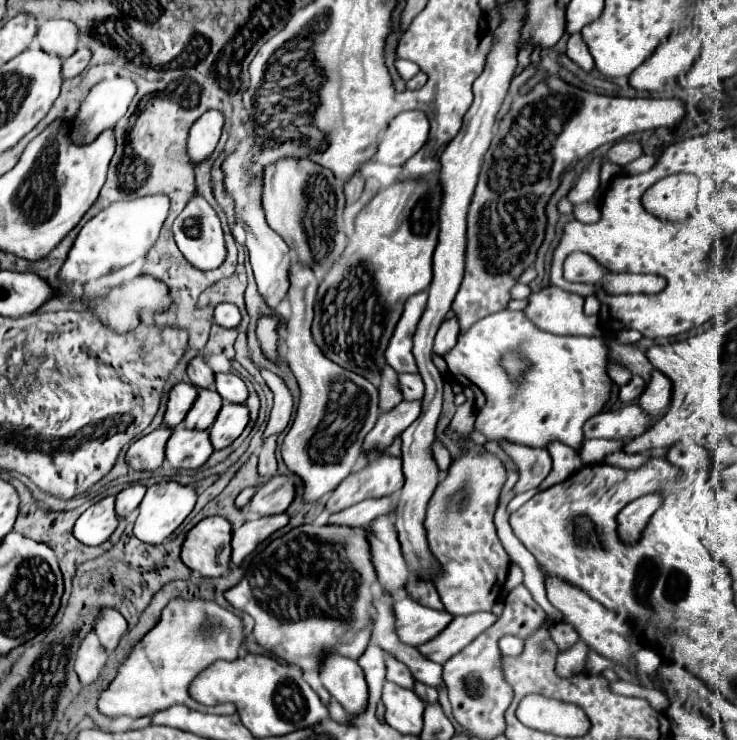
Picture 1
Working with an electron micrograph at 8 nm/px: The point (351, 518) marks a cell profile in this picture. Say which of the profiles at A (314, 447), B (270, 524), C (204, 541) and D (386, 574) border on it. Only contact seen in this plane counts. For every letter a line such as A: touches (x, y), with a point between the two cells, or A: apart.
A: apart
B: apart
C: apart
D: touches (376, 516)

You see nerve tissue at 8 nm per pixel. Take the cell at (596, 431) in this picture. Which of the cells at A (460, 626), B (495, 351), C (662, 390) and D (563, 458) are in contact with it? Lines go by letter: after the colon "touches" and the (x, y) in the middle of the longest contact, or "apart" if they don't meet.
A: apart
B: touches (587, 421)
C: touches (645, 413)
D: apart

